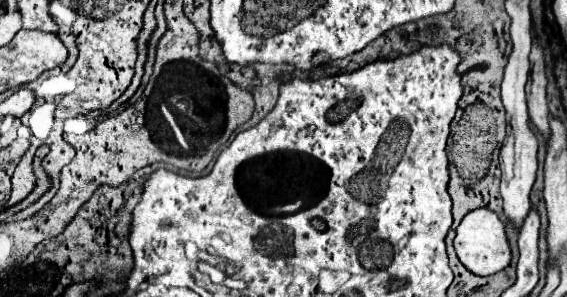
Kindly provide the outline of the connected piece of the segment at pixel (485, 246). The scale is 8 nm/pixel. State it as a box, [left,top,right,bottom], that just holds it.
[454,207,512,277]

